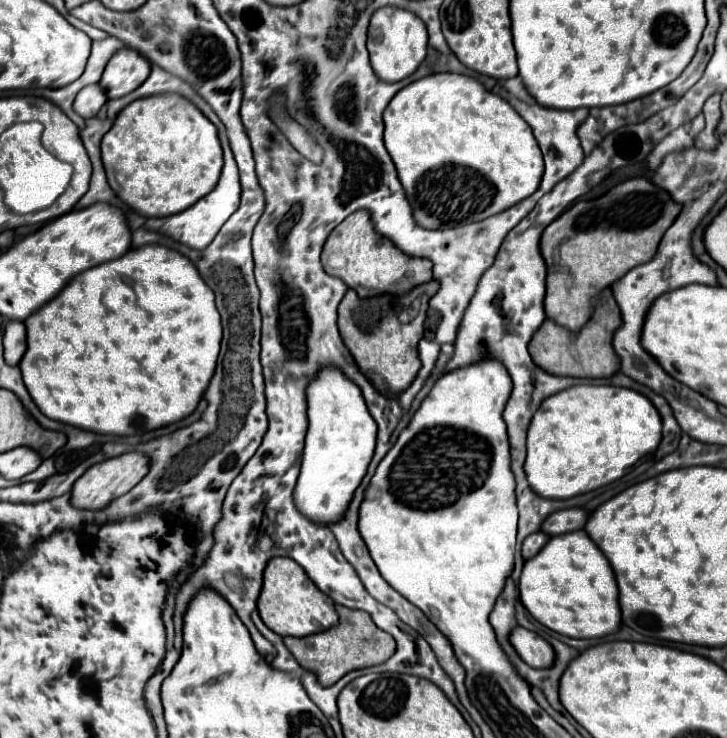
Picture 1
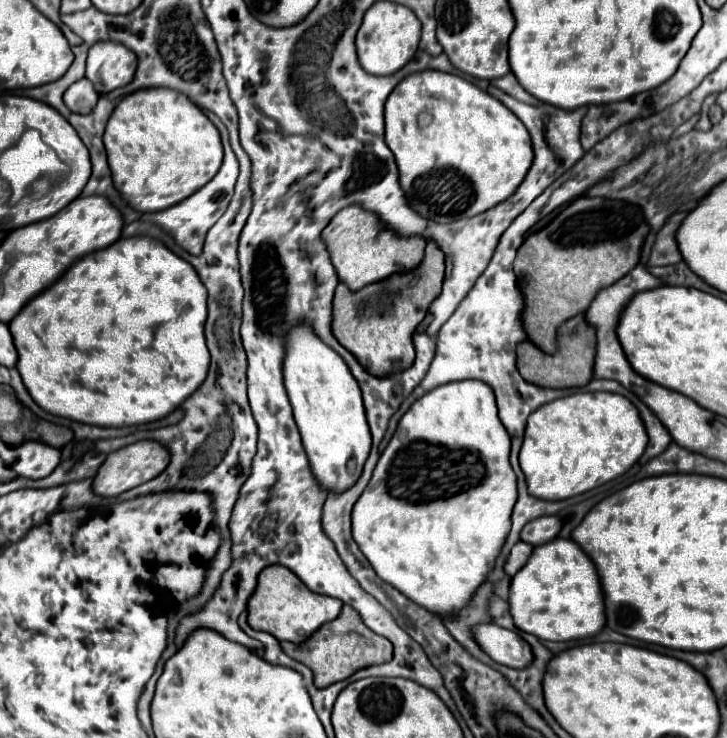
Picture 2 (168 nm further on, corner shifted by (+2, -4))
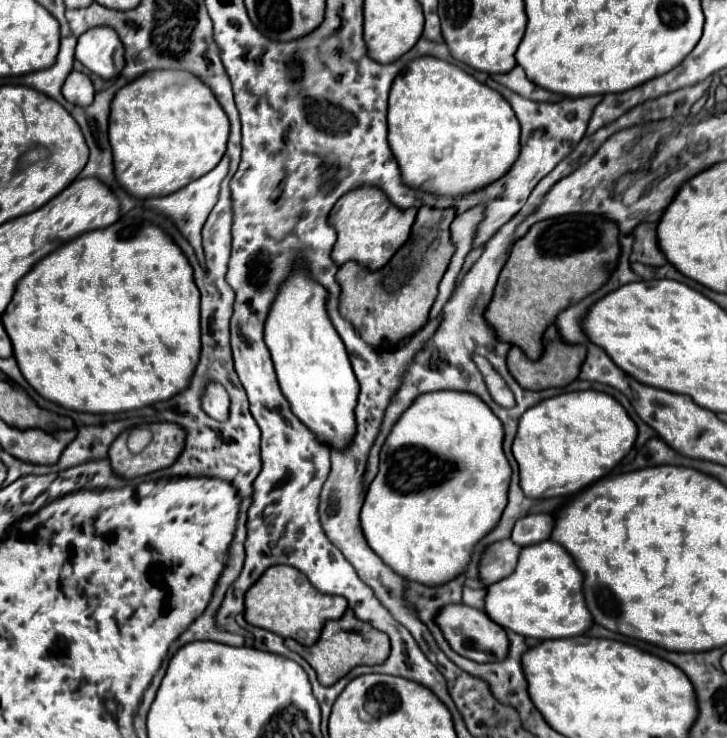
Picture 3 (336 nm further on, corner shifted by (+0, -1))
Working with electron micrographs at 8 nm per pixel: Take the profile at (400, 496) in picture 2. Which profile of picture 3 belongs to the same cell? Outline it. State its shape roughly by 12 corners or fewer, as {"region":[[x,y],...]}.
{"region":[[473,392],[397,420],[361,530],[439,588],[501,520],[505,430]]}

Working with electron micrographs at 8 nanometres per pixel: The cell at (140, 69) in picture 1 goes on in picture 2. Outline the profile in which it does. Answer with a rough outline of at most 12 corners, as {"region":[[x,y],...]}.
{"region":[[111,41],[87,51],[85,77],[99,95],[127,85],[137,59]]}

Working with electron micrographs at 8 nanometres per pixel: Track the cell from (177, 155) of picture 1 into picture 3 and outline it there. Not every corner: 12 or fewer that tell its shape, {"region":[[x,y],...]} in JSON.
{"region":[[189,72],[123,86],[117,182],[165,196],[213,170],[229,120]]}

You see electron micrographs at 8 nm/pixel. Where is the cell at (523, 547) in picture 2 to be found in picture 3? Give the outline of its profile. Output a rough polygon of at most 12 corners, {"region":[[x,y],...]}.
{"region":[[491,544],[481,556],[481,580],[493,584],[513,574],[521,546]]}

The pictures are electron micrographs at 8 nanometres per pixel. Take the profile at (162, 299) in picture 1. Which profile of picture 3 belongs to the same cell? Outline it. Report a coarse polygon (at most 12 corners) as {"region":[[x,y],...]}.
{"region":[[119,220],[35,264],[1,316],[49,402],[189,388],[201,294]]}

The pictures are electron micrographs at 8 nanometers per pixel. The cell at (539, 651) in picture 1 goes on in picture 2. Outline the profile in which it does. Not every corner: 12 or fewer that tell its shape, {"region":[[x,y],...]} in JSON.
{"region":[[479,623],[475,643],[501,665],[523,669],[533,661],[519,633]]}

